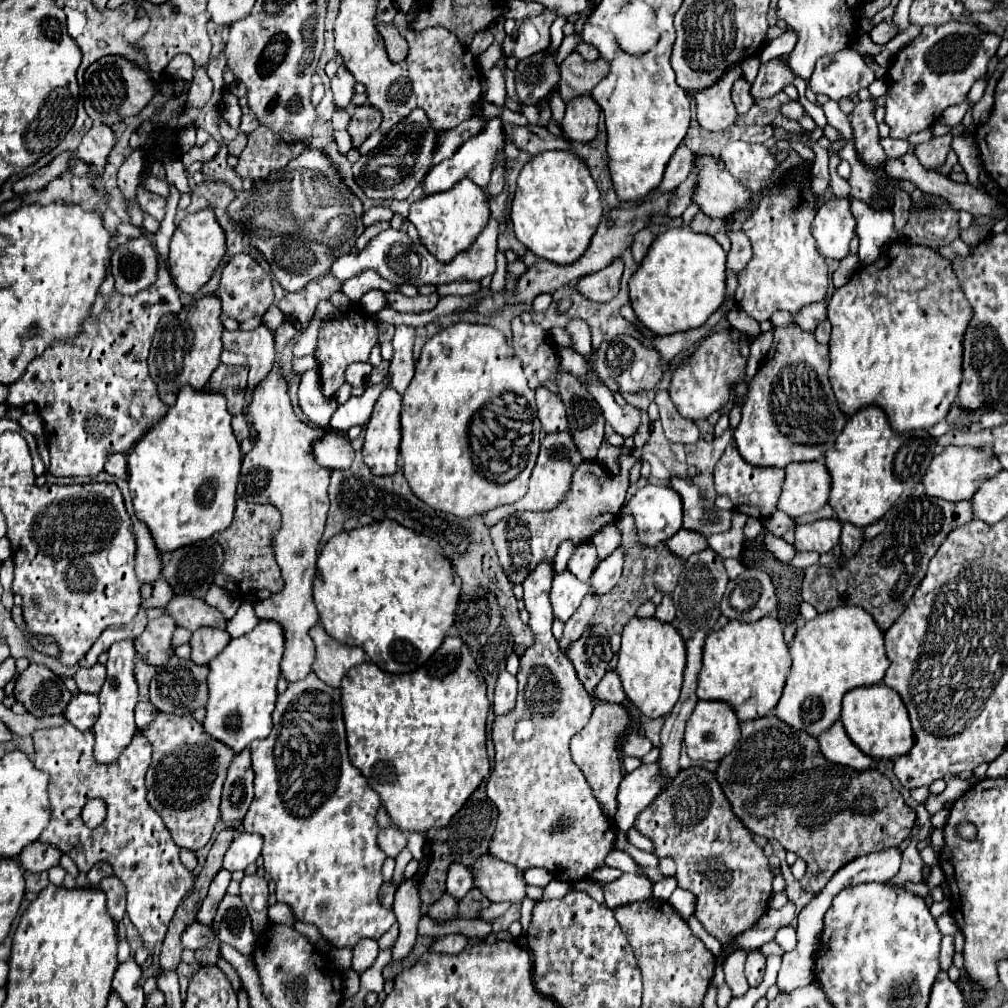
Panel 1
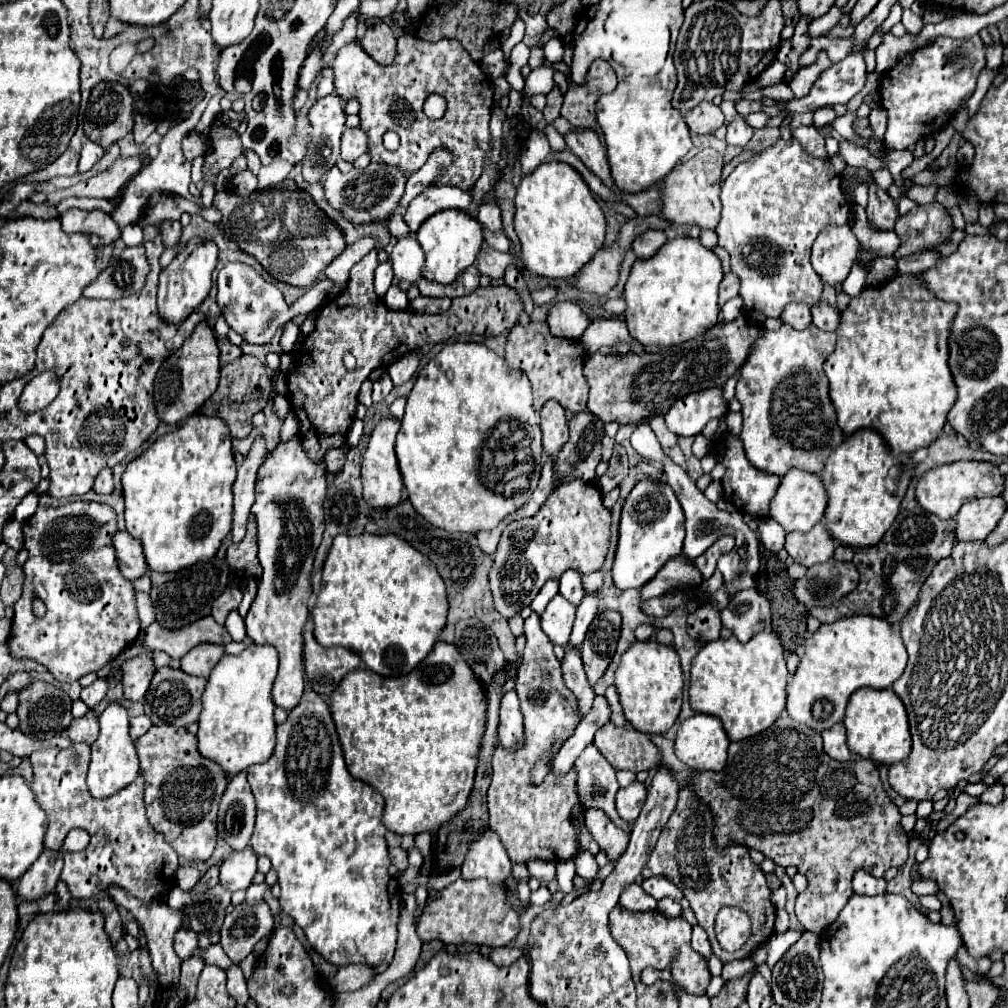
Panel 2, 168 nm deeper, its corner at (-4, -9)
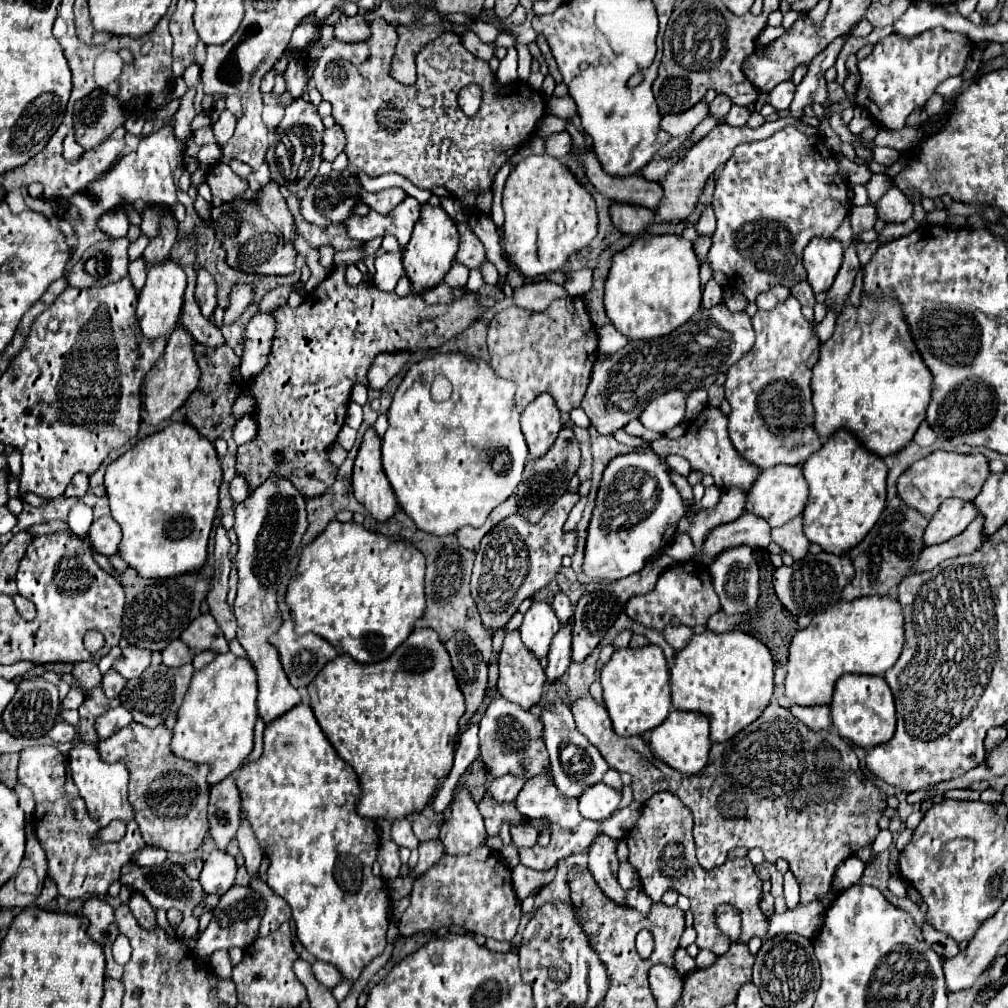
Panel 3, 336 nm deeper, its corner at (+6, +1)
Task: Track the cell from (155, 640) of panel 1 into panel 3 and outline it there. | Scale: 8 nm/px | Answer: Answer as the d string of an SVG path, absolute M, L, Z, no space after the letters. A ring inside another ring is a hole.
M108 670L102 678L102 688L108 698L120 696L120 690L124 690L124 686L126 686L126 678L122 678L116 670Z

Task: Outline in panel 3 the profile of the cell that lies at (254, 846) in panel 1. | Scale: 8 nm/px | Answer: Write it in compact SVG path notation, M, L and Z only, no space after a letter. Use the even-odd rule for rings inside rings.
M222 850L210 852L210 856L204 862L204 870L200 874L200 882L206 894L224 894L234 884L236 870L238 866L234 856Z

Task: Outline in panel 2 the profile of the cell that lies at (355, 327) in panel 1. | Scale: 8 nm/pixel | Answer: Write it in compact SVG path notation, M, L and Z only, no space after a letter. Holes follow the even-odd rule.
M376 252L366 254L350 270L350 282L336 300L340 310L320 310L314 318L314 332L304 340L300 354L304 358L294 358L294 368L288 374L288 392L292 402L292 412L300 424L300 440L306 448L306 454L314 462L322 462L324 454L334 448L330 444L332 436L346 436L356 414L358 390L370 372L378 366L392 364L398 356L404 356L412 350L422 350L424 354L438 342L446 342L456 334L472 332L480 336L498 336L508 332L518 324L518 314L524 310L520 294L508 286L496 288L476 288L468 296L452 300L450 310L442 314L418 314L410 310L390 312L382 298L376 296L372 280L378 266ZM346 352L352 352L356 358L356 368L346 370L342 358Z

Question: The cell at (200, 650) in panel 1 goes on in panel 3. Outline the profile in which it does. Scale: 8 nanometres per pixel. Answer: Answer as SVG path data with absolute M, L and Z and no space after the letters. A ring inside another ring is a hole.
M176 640L172 644L168 644L164 650L162 650L162 662L166 666L184 666L184 664L190 664L192 662L192 650Z

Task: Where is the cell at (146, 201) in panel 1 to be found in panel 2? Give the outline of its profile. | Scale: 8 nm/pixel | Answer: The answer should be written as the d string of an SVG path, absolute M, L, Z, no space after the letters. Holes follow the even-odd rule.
M164 220L164 222L162 222L162 232L160 232L160 236L162 236L162 242L164 242L166 248L176 246L176 244L180 242L180 236L182 236L182 226L180 226L180 222L176 222L176 220Z

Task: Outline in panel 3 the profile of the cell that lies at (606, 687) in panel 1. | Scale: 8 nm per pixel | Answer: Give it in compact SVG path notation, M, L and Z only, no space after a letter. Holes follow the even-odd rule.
M542 770L526 782L516 798L516 806L528 818L546 818L550 824L566 830L576 828L584 820L578 810L578 800L562 796L548 770Z

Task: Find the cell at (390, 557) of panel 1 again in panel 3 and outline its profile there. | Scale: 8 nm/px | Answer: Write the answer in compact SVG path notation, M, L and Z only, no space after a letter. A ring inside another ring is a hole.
M332 520L328 528L304 548L296 576L288 584L286 602L296 620L296 634L318 634L336 646L336 650L350 654L356 662L380 662L412 634L416 620L420 620L426 610L424 572L424 556L412 543L370 532L356 522Z

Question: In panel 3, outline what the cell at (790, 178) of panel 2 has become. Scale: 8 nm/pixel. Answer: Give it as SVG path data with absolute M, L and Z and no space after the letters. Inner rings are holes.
M794 126L772 134L766 140L736 146L732 158L716 176L712 208L718 218L716 232L712 234L712 250L708 260L712 270L726 274L728 282L742 292L750 304L756 296L772 286L796 286L806 280L802 264L802 250L814 236L826 236L826 230L838 230L848 214L848 182L838 174L836 156L818 138L808 138Z

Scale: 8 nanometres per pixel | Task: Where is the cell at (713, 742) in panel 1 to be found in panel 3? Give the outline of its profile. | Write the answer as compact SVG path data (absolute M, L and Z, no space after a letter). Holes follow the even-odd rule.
M672 710L668 714L668 718L658 728L652 730L650 748L652 748L652 752L660 760L664 760L668 766L680 770L682 774L696 774L696 772L700 772L706 766L708 752L712 748L712 742L710 742L710 722L700 712Z

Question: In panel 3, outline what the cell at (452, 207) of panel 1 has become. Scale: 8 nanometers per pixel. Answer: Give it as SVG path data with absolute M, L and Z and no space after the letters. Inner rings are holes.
M422 204L420 210L420 218L414 226L412 238L406 244L402 262L404 262L404 270L406 276L412 282L412 288L416 292L422 292L426 288L432 288L436 284L442 282L442 278L446 276L446 272L450 270L456 252L458 252L458 244L460 244L460 234L456 228L456 222L448 216L448 212L442 206L432 206L432 204Z

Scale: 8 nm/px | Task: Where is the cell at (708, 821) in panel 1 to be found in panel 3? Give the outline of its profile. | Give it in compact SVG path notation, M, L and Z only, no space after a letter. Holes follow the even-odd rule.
M668 790L656 792L642 808L642 816L636 826L628 832L626 844L630 848L630 864L636 868L640 876L642 890L652 898L652 902L660 902L666 890L676 890L678 894L688 896L694 914L694 930L698 934L698 948L712 950L716 956L722 956L730 948L730 940L720 934L714 924L716 906L728 902L742 912L742 934L740 942L746 944L750 938L758 936L764 940L768 930L768 918L760 910L762 898L762 880L756 876L754 866L748 858L726 860L724 866L706 870L696 860L696 844L692 836L692 812L680 802L680 798Z

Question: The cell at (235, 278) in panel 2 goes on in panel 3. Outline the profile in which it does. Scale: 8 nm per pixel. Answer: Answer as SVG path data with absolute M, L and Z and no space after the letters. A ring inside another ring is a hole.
M234 284L228 294L228 308L224 310L224 324L232 326L234 322L242 320L250 304L254 302L254 286L252 284Z

